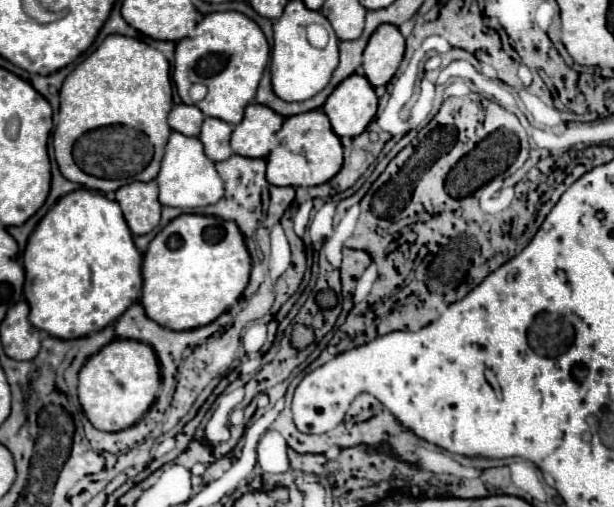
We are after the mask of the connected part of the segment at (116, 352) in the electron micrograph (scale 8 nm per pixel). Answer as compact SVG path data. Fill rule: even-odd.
M112 340L98 354L88 358L78 374L78 400L94 428L120 432L134 426L152 406L160 388L160 366L154 350L136 340Z

